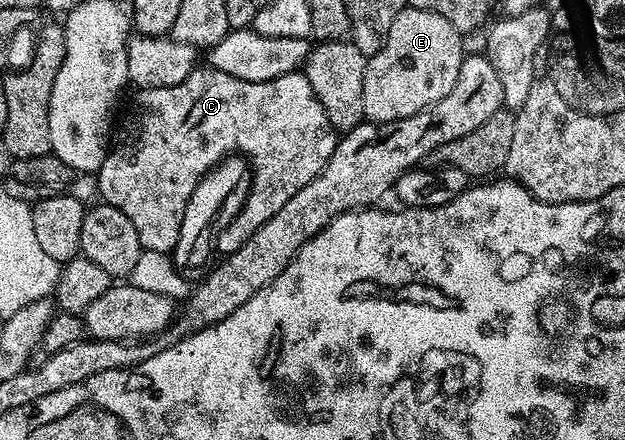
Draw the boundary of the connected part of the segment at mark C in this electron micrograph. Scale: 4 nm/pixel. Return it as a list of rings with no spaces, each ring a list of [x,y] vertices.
[[[205,64],[193,70],[183,84],[171,88],[138,89],[136,93],[121,131],[120,126],[116,131],[109,155],[95,173],[101,198],[108,205],[119,208],[119,212],[135,224],[135,232],[139,232],[139,240],[146,250],[164,254],[173,251],[191,192],[195,192],[201,178],[222,158],[241,155],[251,160],[253,183],[235,220],[231,220],[231,224],[215,238],[216,249],[222,255],[233,254],[243,248],[243,244],[247,244],[247,240],[251,240],[251,236],[255,236],[255,232],[259,232],[259,228],[263,228],[263,224],[267,224],[267,220],[299,192],[299,188],[311,184],[311,180],[319,176],[339,141],[338,131],[333,129],[331,120],[327,120],[323,104],[319,104],[311,84],[301,72],[279,76],[275,80],[248,82]]]

